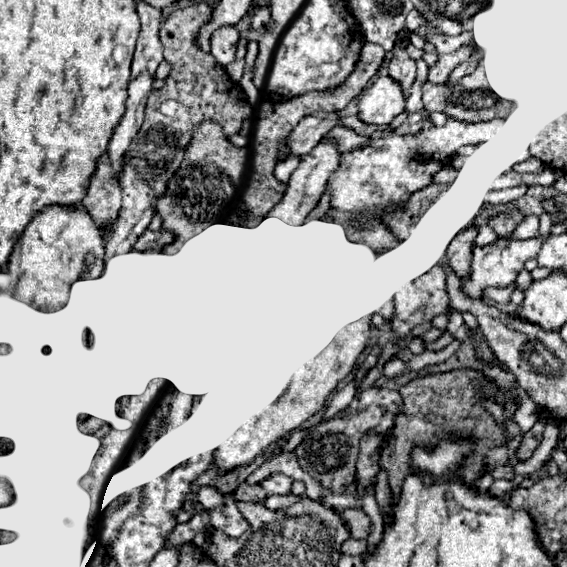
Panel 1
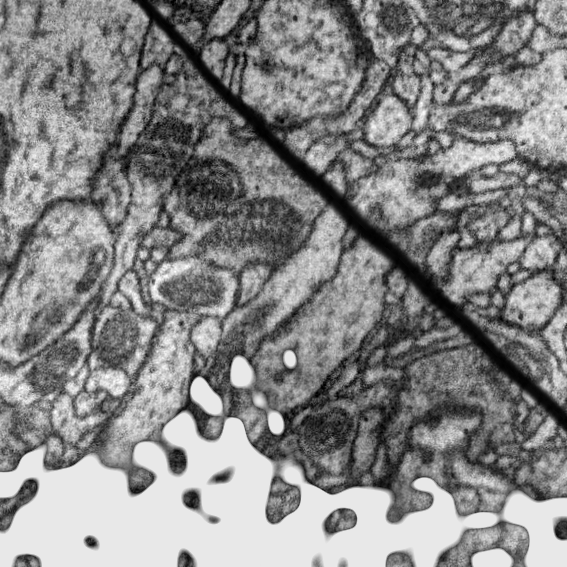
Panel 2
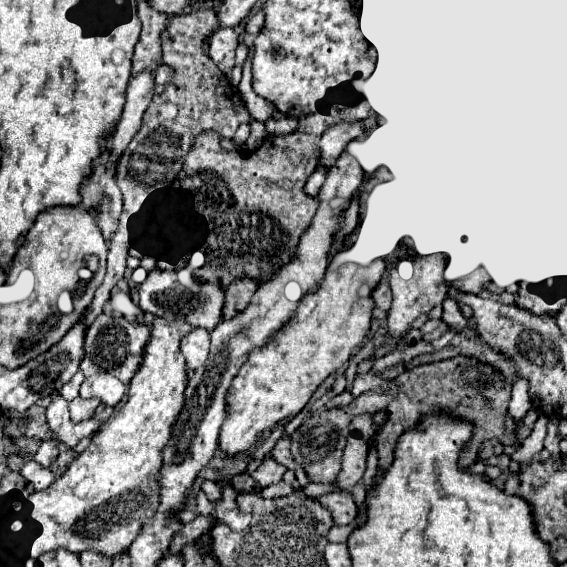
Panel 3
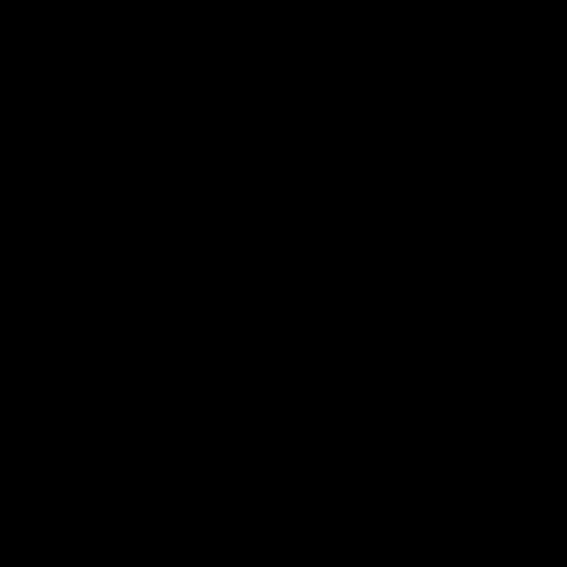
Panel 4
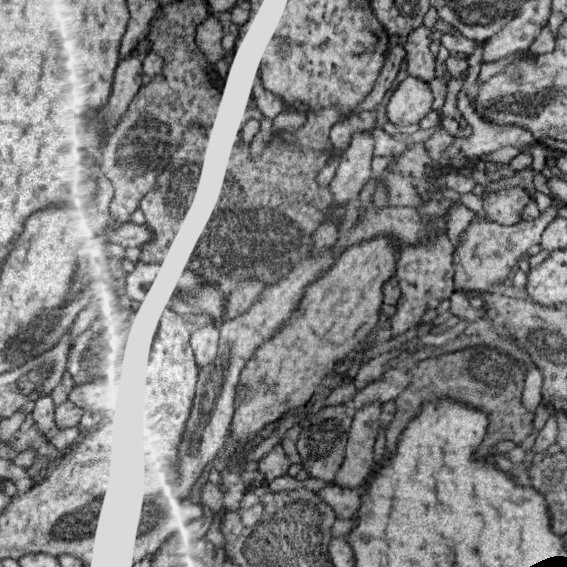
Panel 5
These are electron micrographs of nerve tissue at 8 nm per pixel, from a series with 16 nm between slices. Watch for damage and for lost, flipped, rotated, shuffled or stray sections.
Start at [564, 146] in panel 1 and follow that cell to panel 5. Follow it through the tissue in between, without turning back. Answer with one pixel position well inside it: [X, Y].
[557, 94]

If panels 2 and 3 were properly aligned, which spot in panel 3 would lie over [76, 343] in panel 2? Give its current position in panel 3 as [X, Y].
[70, 349]

